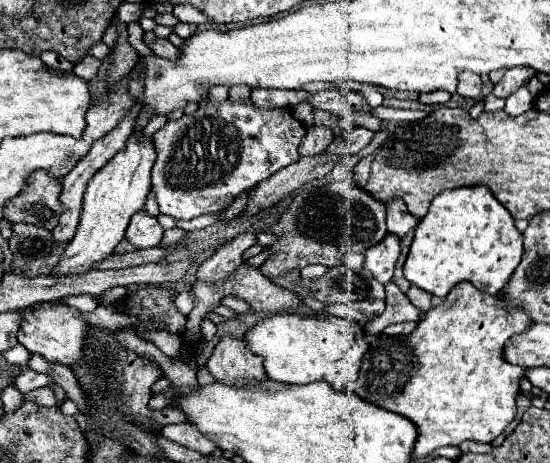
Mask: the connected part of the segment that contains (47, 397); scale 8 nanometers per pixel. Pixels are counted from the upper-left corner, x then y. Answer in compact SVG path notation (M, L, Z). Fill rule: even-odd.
M47 387L37 389L37 391L31 391L29 395L25 395L25 399L33 399L33 401L37 401L43 407L57 407L59 405L55 393L51 389L47 389Z

